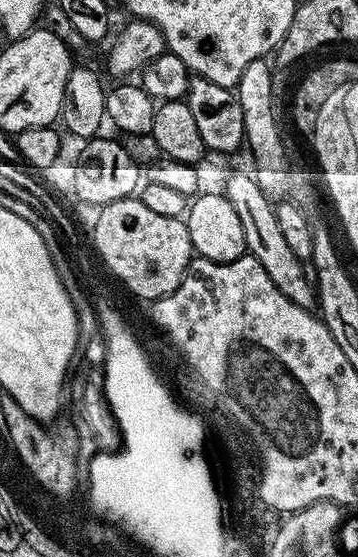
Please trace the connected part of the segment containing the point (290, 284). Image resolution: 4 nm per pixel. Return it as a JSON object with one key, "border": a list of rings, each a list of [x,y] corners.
{"border":[[[238,171],[235,175],[230,175],[226,179],[224,194],[228,201],[232,201],[232,209],[240,216],[240,225],[244,229],[244,241],[246,250],[260,265],[264,265],[264,273],[268,273],[268,278],[275,283],[276,289],[284,293],[296,305],[310,309],[316,303],[316,287],[304,275],[303,260],[292,253],[284,232],[280,230],[280,221],[276,221],[274,212],[275,204],[260,189],[260,185],[254,179],[253,174]]]}

